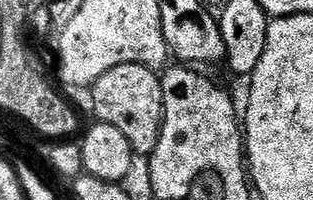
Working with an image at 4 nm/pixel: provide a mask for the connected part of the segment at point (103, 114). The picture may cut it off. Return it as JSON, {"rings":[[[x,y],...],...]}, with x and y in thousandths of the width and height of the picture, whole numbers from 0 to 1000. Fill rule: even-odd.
{"rings":[[[444,320],[367,330],[361,350],[310,390],[284,445],[284,475],[291,475],[291,520],[304,535],[300,595],[323,620],[374,630],[374,650],[387,650],[387,670],[412,690],[435,785],[479,785],[495,755],[521,645],[521,410],[511,365]]]}

